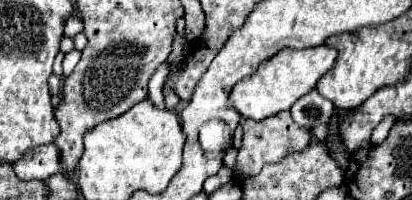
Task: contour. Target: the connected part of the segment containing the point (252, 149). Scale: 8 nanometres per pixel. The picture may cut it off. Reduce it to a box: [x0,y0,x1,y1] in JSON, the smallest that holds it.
[234,112,312,178]

